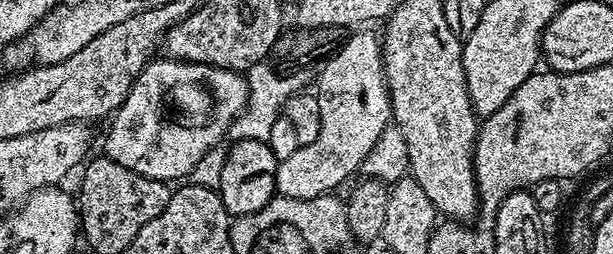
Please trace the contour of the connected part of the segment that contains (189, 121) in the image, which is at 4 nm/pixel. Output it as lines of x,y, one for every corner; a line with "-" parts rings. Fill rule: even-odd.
153,59
140,71
130,94
124,99
124,105
111,117
112,125
104,140
103,155
118,162
118,166
126,166
126,170
134,170
134,174
142,174
146,178
183,181
190,176
199,159
225,139
233,117
244,111
249,97
248,83
239,72
189,60

